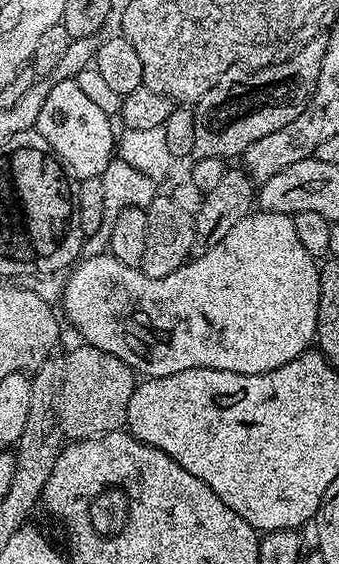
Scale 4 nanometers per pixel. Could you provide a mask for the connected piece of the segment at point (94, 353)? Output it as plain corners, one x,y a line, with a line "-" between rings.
83,345
75,347
65,356
64,401
60,425
67,440
92,439
126,427
128,401
136,386
136,373
120,357
100,349

